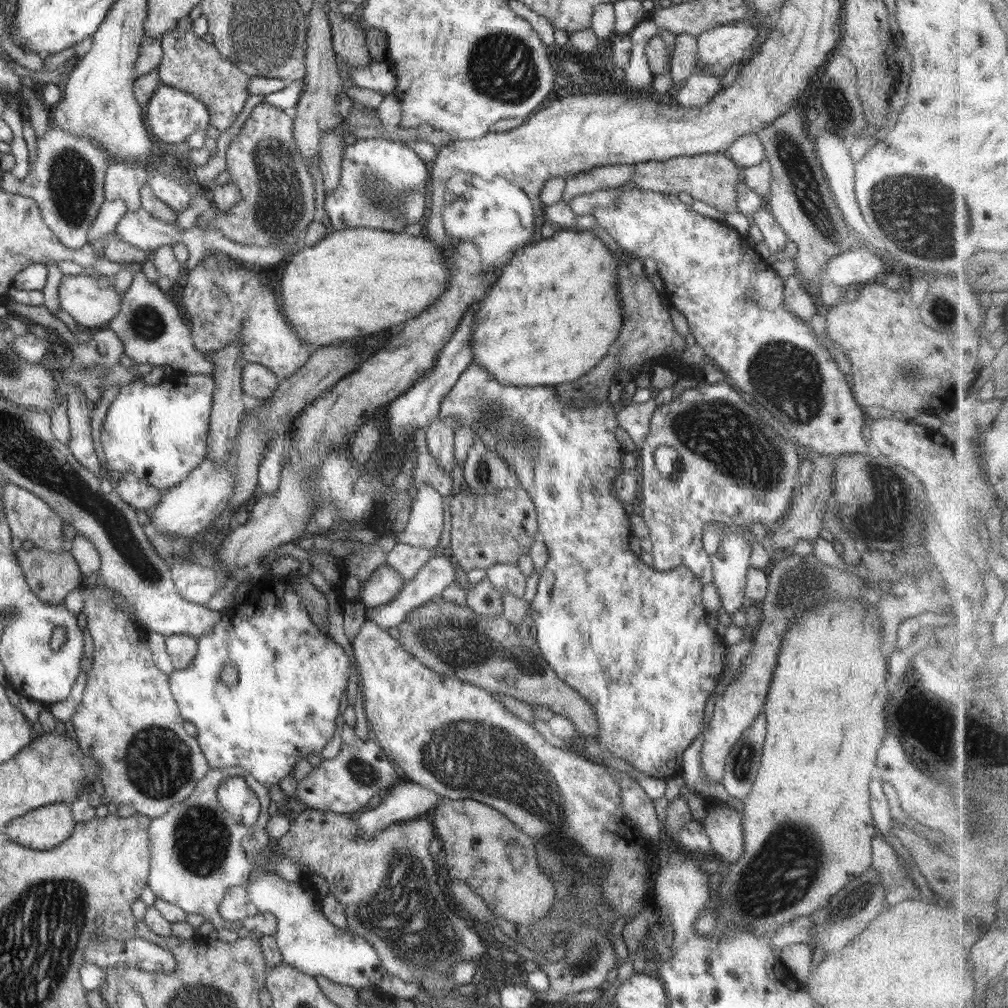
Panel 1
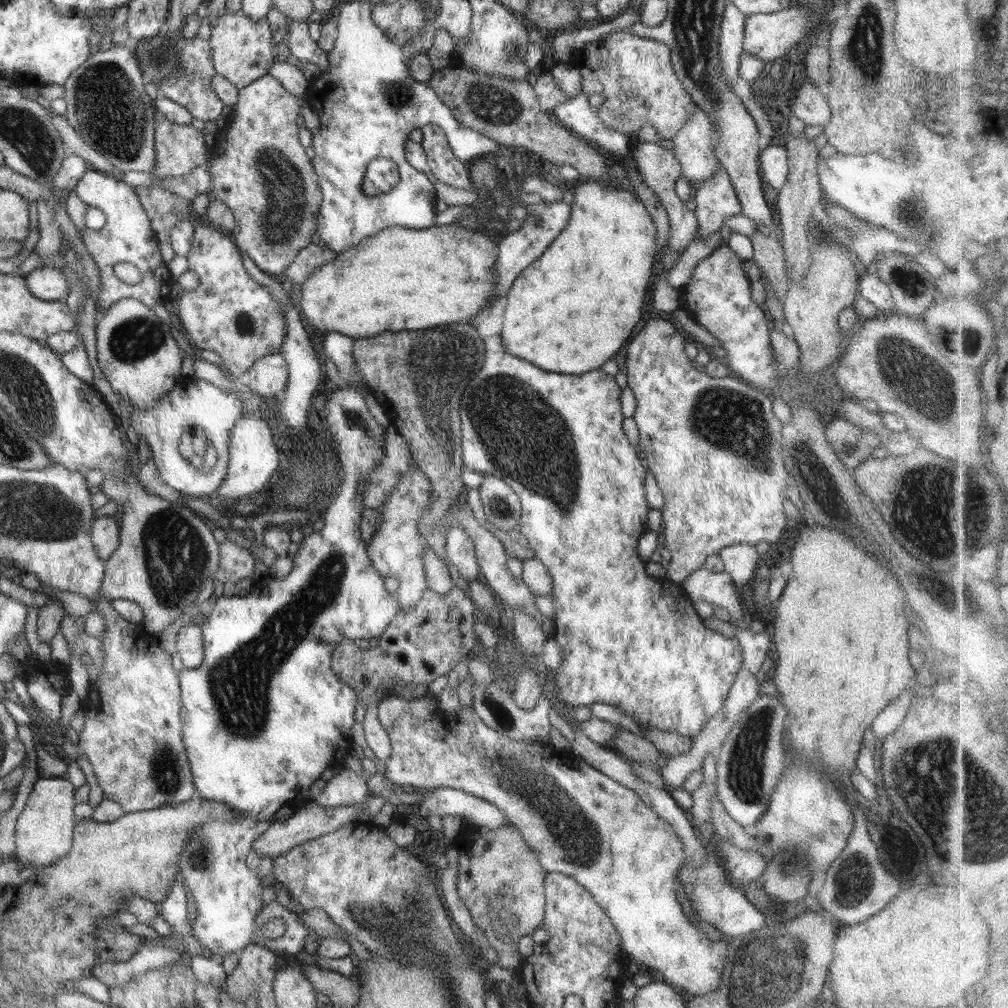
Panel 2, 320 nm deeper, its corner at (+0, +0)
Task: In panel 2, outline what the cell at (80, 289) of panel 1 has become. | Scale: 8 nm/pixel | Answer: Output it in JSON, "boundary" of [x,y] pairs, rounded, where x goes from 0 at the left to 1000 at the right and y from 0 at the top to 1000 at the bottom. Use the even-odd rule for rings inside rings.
{"boundary":[[[38,265],[25,276],[26,285],[34,295],[48,299],[62,299],[69,291],[69,278],[60,267]]]}

